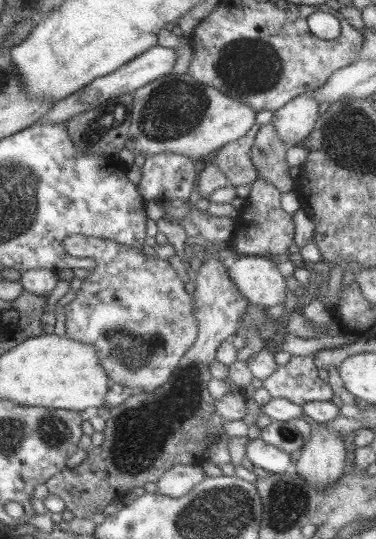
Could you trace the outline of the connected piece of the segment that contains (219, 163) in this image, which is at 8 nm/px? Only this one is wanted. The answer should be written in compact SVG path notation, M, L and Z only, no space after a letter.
M254 124L242 137L225 143L208 159L228 178L228 183L234 187L251 185L258 180L256 170L249 158L249 147L254 141L258 124Z

